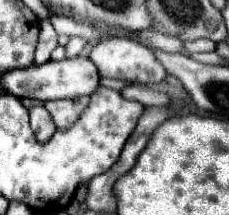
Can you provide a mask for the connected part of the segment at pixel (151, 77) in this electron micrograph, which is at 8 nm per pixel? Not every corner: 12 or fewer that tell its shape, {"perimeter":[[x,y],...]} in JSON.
{"perimeter":[[101,39],[89,57],[101,77],[161,83],[153,53]]}

